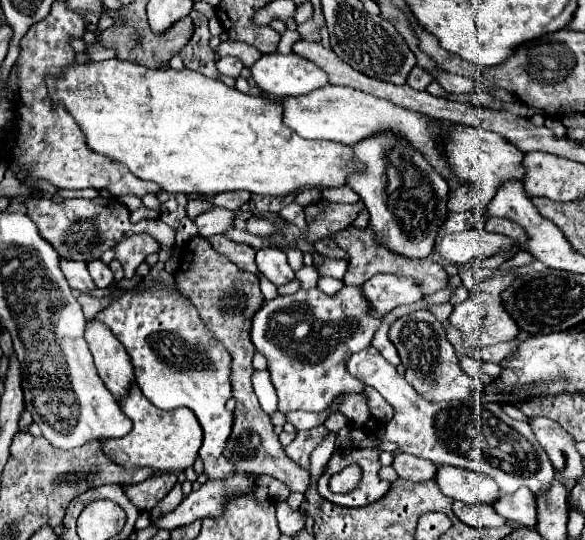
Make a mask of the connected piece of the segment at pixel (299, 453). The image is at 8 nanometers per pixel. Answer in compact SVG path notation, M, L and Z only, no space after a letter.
M324 425L307 429L307 431L298 431L295 441L284 448L287 456L300 466L309 469L309 457L313 449L327 437L327 429Z

